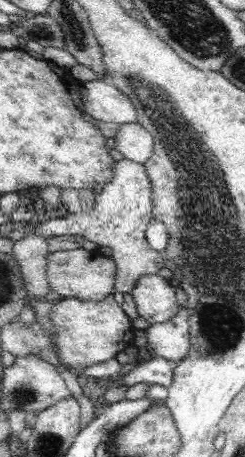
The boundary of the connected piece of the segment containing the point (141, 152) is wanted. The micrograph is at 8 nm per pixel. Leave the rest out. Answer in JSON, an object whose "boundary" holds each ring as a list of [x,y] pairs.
{"boundary":[[[136,123],[122,124],[114,136],[113,150],[119,150],[123,158],[142,164],[152,153],[152,138]]]}

